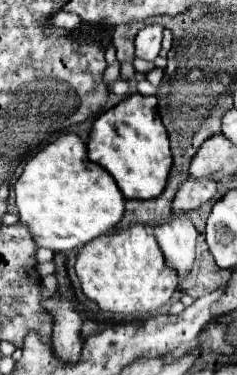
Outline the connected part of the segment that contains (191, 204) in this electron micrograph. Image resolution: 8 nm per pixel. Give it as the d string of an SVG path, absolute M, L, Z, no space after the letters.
M185 179L181 183L175 201L173 201L173 213L187 213L191 209L201 207L217 193L217 181L213 179Z

